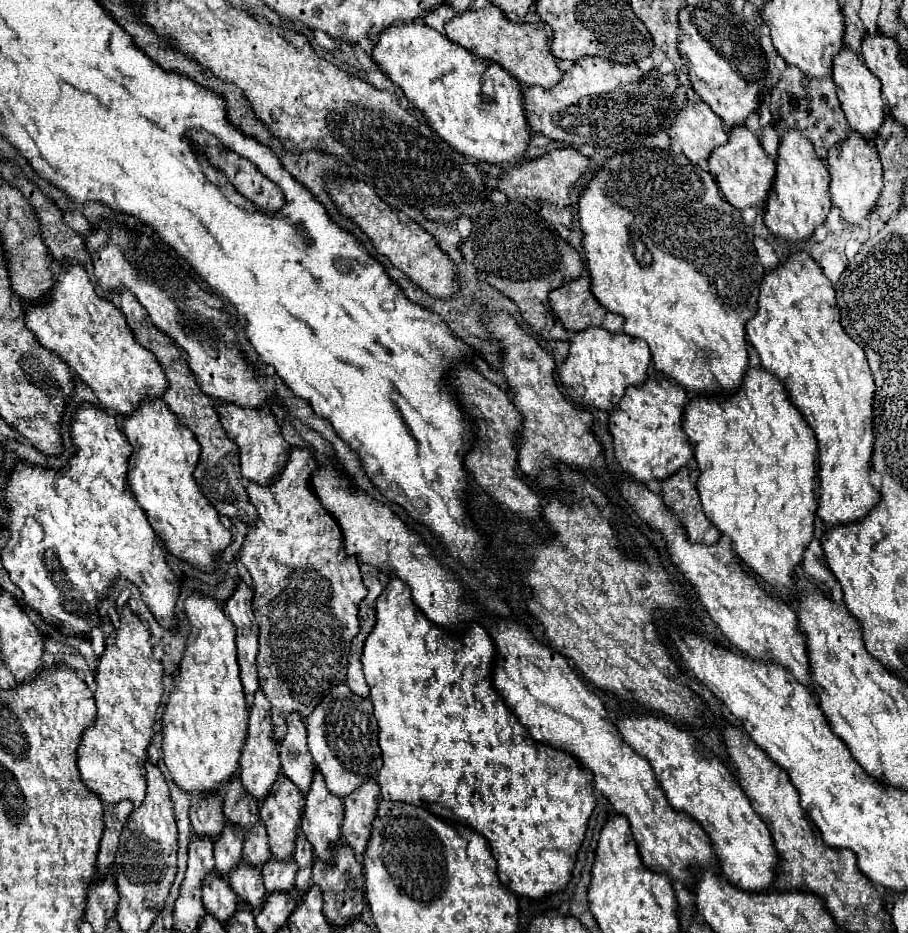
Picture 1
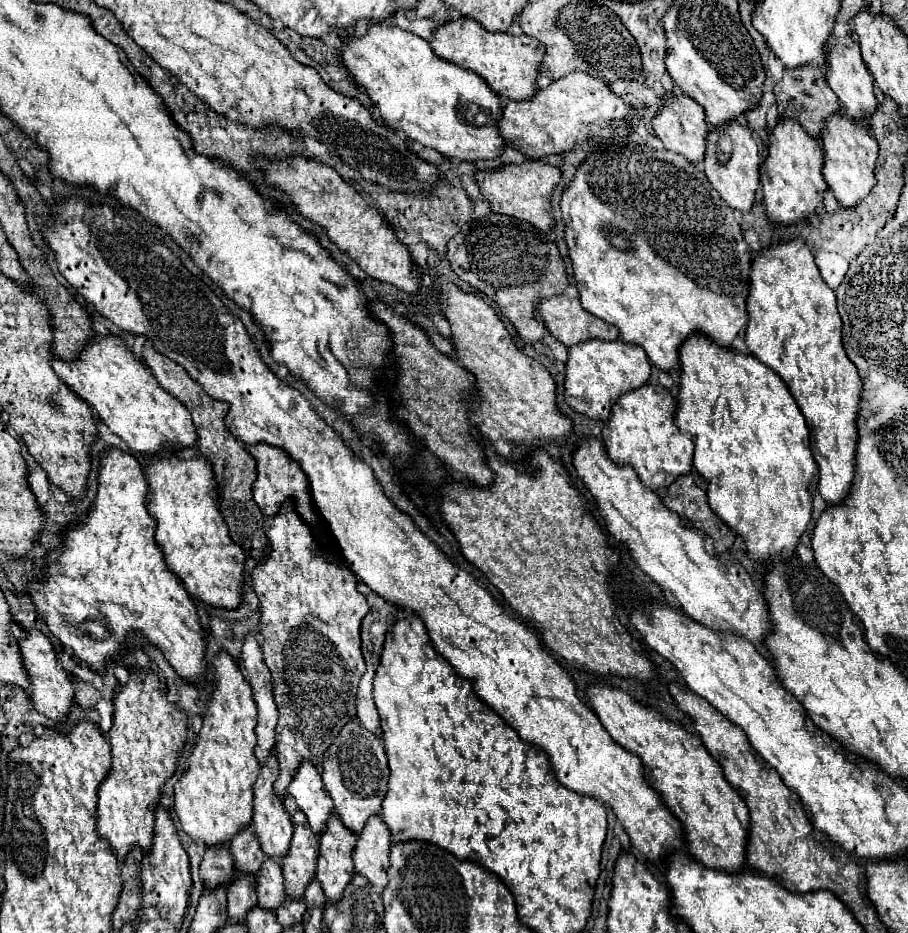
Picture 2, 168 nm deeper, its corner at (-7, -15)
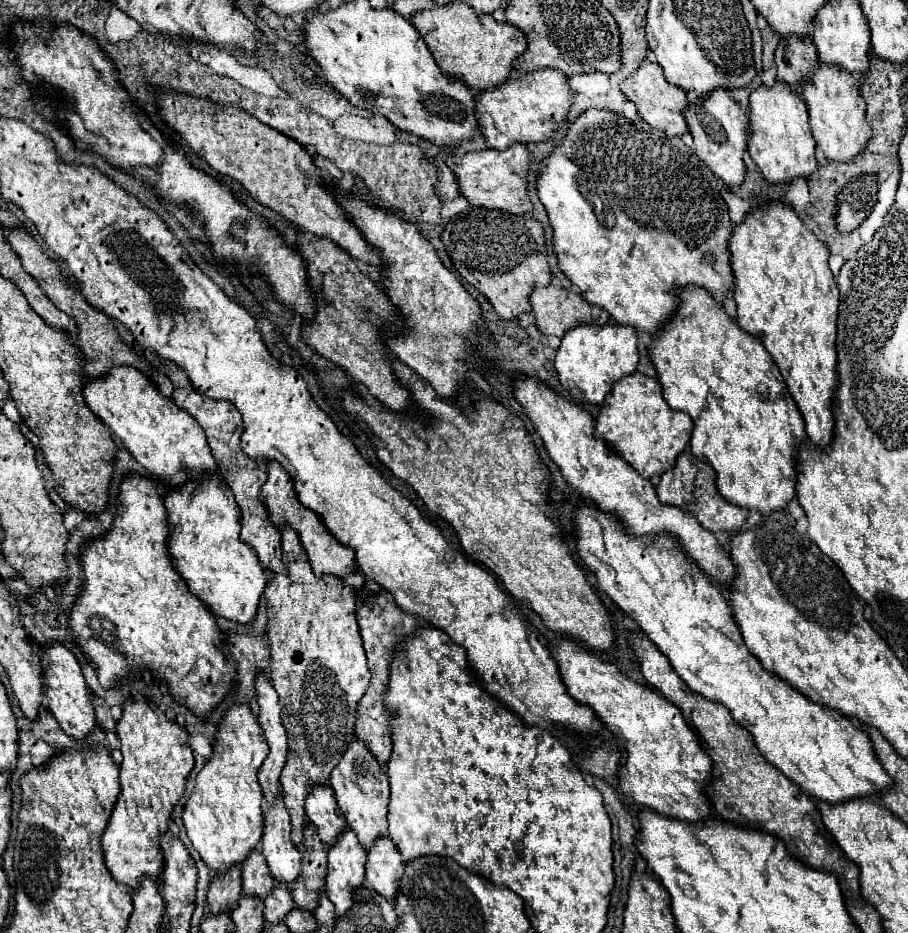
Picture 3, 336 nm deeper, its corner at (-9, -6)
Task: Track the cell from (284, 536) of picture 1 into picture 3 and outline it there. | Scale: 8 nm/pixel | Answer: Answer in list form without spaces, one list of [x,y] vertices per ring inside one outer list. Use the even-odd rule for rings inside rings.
[[[292,526],[282,530],[282,562],[286,574],[276,574],[268,580],[266,614],[268,614],[268,642],[270,642],[270,682],[280,696],[282,722],[288,732],[288,760],[280,774],[280,786],[284,794],[284,804],[292,822],[292,840],[296,846],[302,842],[304,826],[304,800],[312,784],[326,784],[330,770],[340,762],[344,750],[354,738],[354,718],[356,704],[366,692],[370,682],[370,672],[366,666],[366,654],[356,622],[356,590],[346,586],[338,576],[316,576],[308,562],[308,554],[300,544],[300,536]]]

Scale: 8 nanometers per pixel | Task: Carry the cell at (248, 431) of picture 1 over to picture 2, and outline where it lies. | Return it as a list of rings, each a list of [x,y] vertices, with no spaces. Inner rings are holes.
[[[260,443],[256,447],[248,447],[248,453],[256,459],[256,465],[258,465],[258,479],[254,483],[254,501],[260,507],[260,511],[266,517],[272,517],[280,511],[280,507],[286,499],[292,499],[296,513],[300,513],[300,517],[314,529],[314,533],[320,535],[320,539],[324,543],[328,543],[324,527],[318,525],[320,521],[318,521],[318,515],[314,513],[314,507],[312,507],[312,499],[308,493],[308,479],[298,469],[298,463],[292,463],[292,459],[288,459],[288,455],[284,455],[284,451],[280,451],[278,447],[268,447],[264,443]]]

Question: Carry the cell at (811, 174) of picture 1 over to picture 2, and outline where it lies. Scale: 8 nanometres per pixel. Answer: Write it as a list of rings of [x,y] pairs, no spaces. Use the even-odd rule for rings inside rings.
[[[778,119],[776,127],[770,129],[768,157],[758,169],[766,213],[772,223],[796,223],[816,213],[818,205],[822,207],[822,195],[826,191],[826,181],[822,177],[822,159],[824,151],[820,141],[808,135],[796,119]]]

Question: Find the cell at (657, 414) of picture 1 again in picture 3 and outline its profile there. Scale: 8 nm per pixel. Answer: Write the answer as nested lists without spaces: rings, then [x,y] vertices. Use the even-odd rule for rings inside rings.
[[[636,372],[618,380],[618,384],[614,384],[614,388],[606,394],[604,406],[596,418],[594,434],[598,434],[600,440],[628,460],[640,476],[652,478],[674,468],[678,454],[690,442],[692,418],[684,412],[672,410],[666,404],[658,380]]]

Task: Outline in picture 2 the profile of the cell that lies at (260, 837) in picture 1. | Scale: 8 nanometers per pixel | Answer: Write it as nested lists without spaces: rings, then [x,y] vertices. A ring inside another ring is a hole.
[[[266,859],[262,869],[256,873],[256,893],[258,907],[266,911],[276,911],[284,901],[284,885],[282,885],[282,869],[274,859]]]

